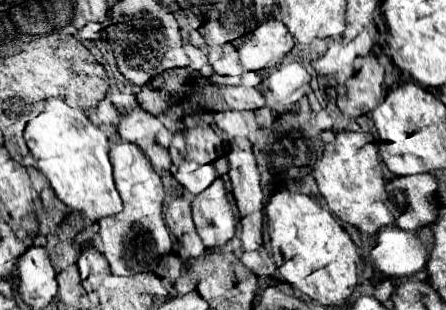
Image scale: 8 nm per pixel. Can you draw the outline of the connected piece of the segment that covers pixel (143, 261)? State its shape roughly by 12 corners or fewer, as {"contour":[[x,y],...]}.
{"contour":[[109,149],[123,211],[99,221],[115,275],[171,253],[165,191],[145,153]]}

